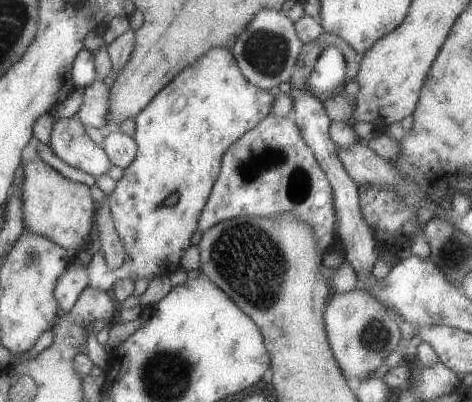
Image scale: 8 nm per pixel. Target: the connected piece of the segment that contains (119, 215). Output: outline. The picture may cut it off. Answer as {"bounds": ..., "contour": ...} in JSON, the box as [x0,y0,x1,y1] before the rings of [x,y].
{"bounds":[87,48,274,291],"contour":[[[212,48],[208,54],[202,54],[152,98],[135,118],[133,138],[137,145],[136,157],[124,169],[123,178],[108,196],[112,220],[126,250],[126,258],[120,268],[108,268],[102,250],[98,250],[87,266],[90,287],[108,291],[119,279],[135,283],[138,278],[146,278],[151,283],[164,270],[170,268],[172,272],[180,267],[182,254],[192,244],[192,234],[198,229],[202,210],[218,179],[226,150],[271,114],[274,98],[242,76],[236,58],[228,48]]]}

